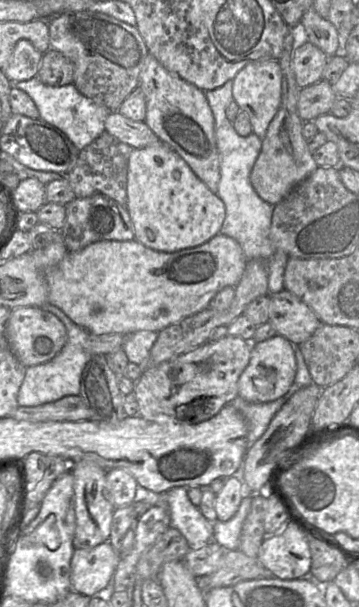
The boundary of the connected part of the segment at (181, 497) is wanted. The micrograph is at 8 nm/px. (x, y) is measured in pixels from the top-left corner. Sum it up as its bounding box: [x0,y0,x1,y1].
[166,487,213,550]

